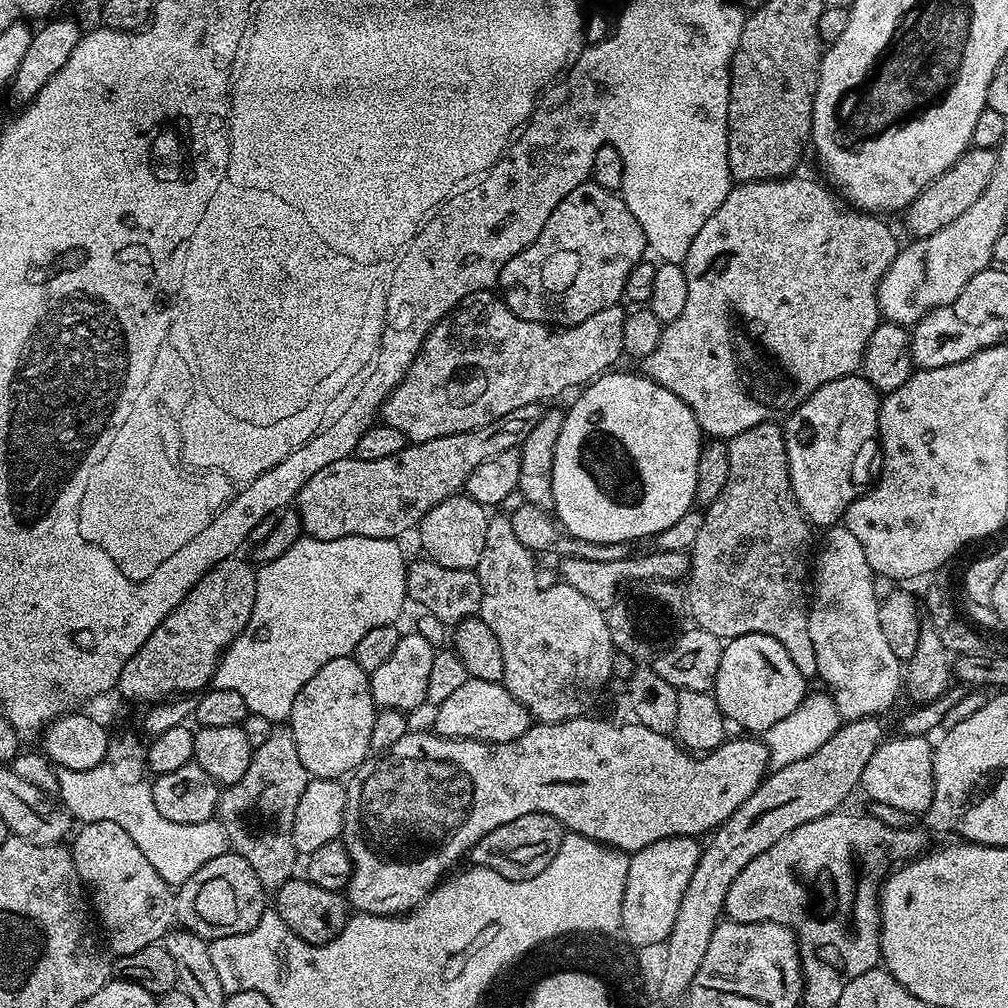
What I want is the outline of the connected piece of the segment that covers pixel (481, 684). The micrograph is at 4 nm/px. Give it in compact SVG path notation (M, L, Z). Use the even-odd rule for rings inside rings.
M469 678L462 682L462 687L446 698L435 709L436 725L434 731L438 736L452 736L456 740L485 740L488 744L501 744L518 739L526 730L532 727L534 721L532 716L510 694L510 690L503 683L490 680L476 680Z

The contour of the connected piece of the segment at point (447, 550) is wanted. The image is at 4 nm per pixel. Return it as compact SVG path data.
M467 494L447 496L441 504L430 509L418 525L420 544L428 551L425 552L427 559L438 562L438 566L450 566L454 570L474 570L482 558L482 546L486 546L489 519L489 509L474 502Z

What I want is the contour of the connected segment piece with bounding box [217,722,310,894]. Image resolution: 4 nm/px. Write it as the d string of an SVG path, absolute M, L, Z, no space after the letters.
M282 722L273 727L265 745L253 749L250 766L247 767L242 779L221 791L217 813L227 832L229 845L252 866L267 893L275 893L295 875L294 868L298 853L293 838L294 813L309 779L308 771L302 766L302 760L298 757L293 730L286 722Z

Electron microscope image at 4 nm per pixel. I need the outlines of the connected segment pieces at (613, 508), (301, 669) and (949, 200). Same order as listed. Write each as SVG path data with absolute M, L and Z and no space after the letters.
M609 370L597 376L579 393L580 397L572 404L572 409L564 412L562 430L558 434L558 446L554 450L554 470L552 471L552 502L554 516L572 536L585 540L588 544L620 544L623 540L640 540L643 536L655 537L657 533L673 526L689 509L696 499L696 479L698 478L698 454L702 443L700 424L696 415L670 390L658 386L643 374L635 376L632 372L616 372Z
M305 534L286 550L286 554L282 554L282 558L261 563L256 574L250 622L246 622L242 634L225 648L212 676L211 687L235 690L245 702L260 700L260 708L284 708L284 712L290 714L288 704L294 706L298 690L302 690L302 686L306 686L326 662L351 656L358 642L362 642L362 637L370 634L370 630L399 621L400 607L406 604L408 594L408 564L398 545L396 540L382 538L347 536L337 540L316 540Z
M969 147L964 155L959 156L938 178L934 178L934 182L927 184L903 213L909 237L938 234L942 226L950 226L950 222L954 222L961 214L966 214L966 210L970 210L970 206L974 206L974 202L982 198L982 190L990 186L990 178L996 169L996 155L990 148Z

